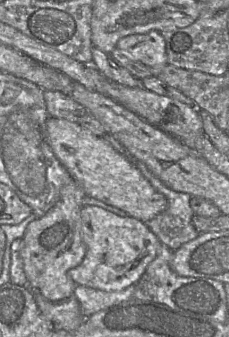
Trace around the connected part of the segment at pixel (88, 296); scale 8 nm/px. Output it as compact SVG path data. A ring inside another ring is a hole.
M136 284L130 285L119 291L102 290L76 285L74 294L80 304L81 312L86 318L102 309L131 299L135 292L135 285Z

